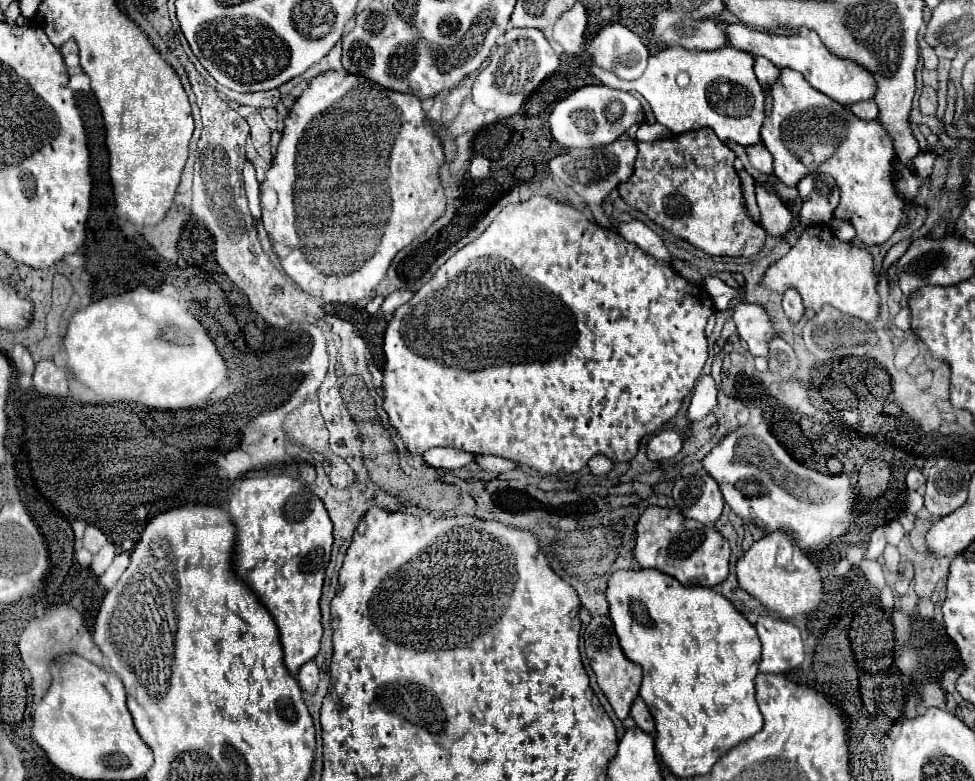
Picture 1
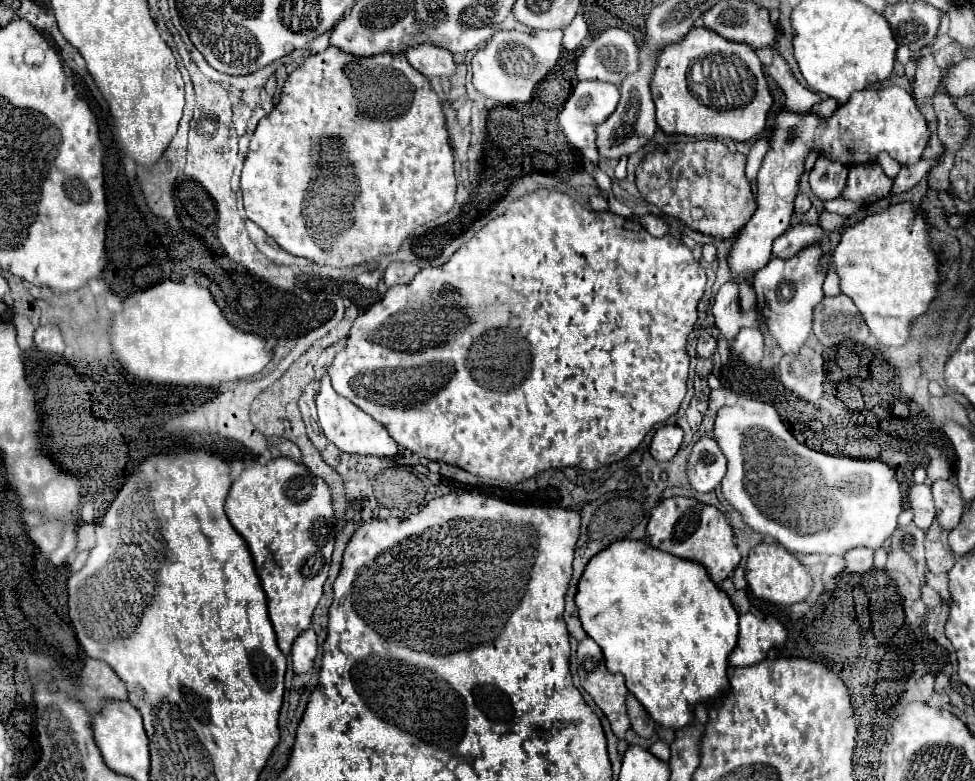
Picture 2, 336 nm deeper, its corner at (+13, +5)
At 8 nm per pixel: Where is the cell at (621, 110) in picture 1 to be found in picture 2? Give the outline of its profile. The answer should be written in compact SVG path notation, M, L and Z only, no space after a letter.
M578 82L572 96L568 98L564 110L560 112L560 126L564 128L568 140L590 160L598 160L598 150L596 150L596 124L602 124L616 108L620 100L620 90L616 84L610 82Z

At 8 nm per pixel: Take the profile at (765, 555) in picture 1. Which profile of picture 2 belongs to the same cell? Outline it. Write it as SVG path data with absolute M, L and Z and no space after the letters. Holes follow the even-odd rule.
M760 544L752 548L748 562L746 562L746 580L756 598L762 598L778 606L792 606L796 602L802 602L812 592L812 576L808 568L802 566L792 552L788 552L786 548L780 548L778 544ZM784 566L786 566L786 572L784 572Z

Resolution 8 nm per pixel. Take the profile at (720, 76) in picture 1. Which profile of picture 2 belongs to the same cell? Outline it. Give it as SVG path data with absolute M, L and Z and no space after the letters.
M694 26L680 44L664 48L664 52L658 56L658 66L652 76L650 90L656 104L656 122L664 134L714 136L732 138L738 142L752 140L764 130L766 116L774 102L766 76L762 72L762 62L758 60L754 48L742 42L726 40L702 26Z

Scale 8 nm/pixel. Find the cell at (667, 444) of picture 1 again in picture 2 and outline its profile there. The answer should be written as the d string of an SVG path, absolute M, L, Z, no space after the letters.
M662 426L656 430L652 444L650 444L650 454L658 460L658 462L666 462L672 460L674 454L678 452L680 444L682 444L684 432L680 426Z

